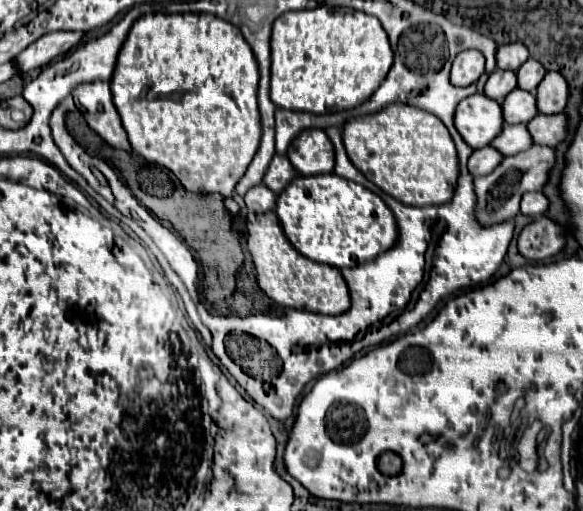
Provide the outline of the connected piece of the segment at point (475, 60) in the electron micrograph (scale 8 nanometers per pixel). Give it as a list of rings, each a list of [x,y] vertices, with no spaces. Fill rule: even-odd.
[[[464,50],[456,56],[450,70],[454,86],[470,86],[484,74],[484,56],[478,50]]]

